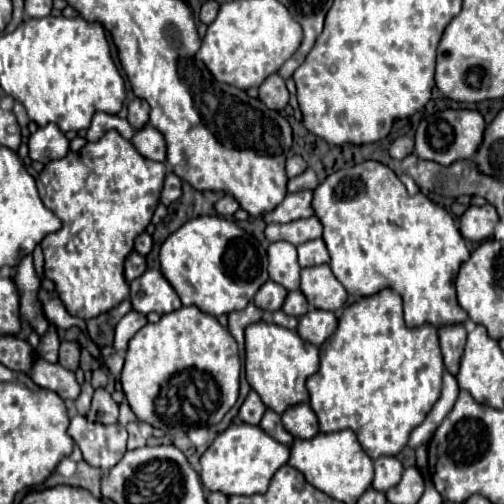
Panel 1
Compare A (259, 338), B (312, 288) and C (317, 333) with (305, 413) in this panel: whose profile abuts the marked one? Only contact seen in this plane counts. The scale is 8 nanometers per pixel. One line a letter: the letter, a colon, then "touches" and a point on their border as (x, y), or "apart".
A: touches (294, 405)
B: apart
C: apart

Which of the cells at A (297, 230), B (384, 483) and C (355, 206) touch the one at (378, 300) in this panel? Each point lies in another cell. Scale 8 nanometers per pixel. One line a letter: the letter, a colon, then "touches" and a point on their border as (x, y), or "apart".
A: apart
B: touches (385, 454)
C: touches (402, 306)

